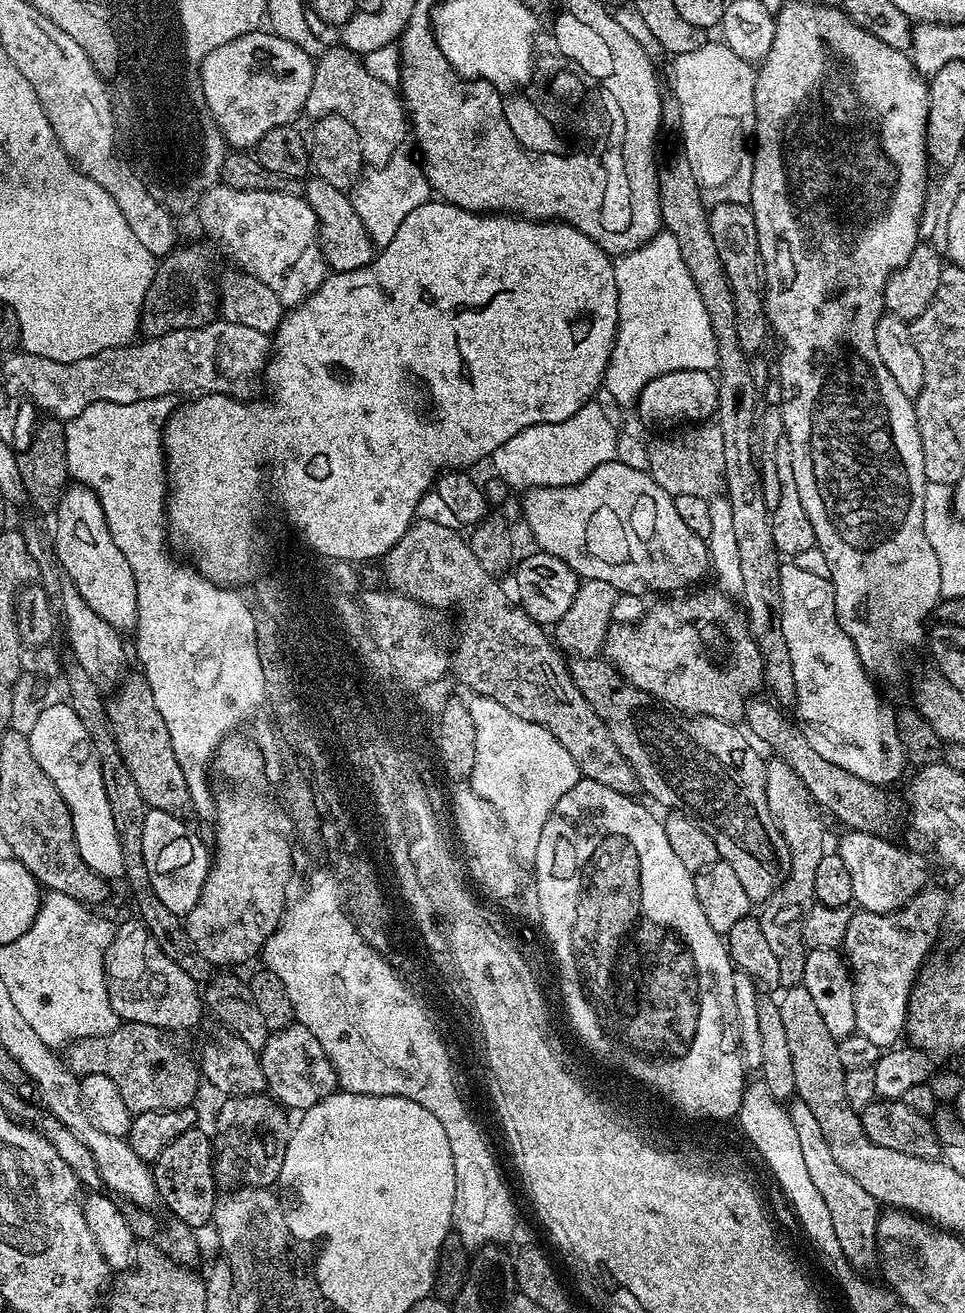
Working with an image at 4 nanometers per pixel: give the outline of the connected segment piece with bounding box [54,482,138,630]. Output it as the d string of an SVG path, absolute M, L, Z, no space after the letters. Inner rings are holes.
M76 482L65 488L54 513L56 519L56 544L54 554L58 564L70 575L71 583L80 589L84 600L112 628L117 630L135 629L138 598L134 570L114 546L114 538L106 526L104 511L95 492Z

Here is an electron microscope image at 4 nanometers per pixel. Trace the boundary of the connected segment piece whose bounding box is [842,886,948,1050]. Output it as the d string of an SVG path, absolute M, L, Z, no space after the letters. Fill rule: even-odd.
M925 886L911 902L896 912L852 913L842 945L850 969L854 994L856 1032L874 1042L881 1050L899 1045L905 1033L907 1000L921 965L929 957L932 943L940 936L944 911L948 905L945 889Z

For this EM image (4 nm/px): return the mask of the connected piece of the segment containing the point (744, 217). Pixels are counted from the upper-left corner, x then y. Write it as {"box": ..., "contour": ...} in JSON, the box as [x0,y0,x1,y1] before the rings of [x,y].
{"box":[708,200,770,354],"contour":[[[729,200],[716,202],[708,213],[708,225],[710,238],[714,238],[714,246],[718,246],[718,259],[722,261],[722,270],[734,298],[734,330],[738,330],[738,342],[744,352],[755,354],[763,346],[764,339],[770,336],[770,325],[764,313],[762,265],[754,214],[748,204],[735,204]]]}

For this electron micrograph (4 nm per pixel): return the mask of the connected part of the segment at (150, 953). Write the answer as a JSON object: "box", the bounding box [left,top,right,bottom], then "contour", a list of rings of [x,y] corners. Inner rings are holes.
{"box":[104,919,202,1030],"contour":[[[139,919],[126,920],[117,927],[116,937],[110,942],[104,959],[104,973],[108,976],[108,990],[112,993],[116,1015],[124,1022],[149,1024],[165,1030],[194,1027],[200,1020],[200,1008],[202,1009],[202,992],[197,981],[192,980],[190,974],[178,966],[178,962],[172,962],[162,952],[162,946],[154,942],[154,934],[150,934]]]}

